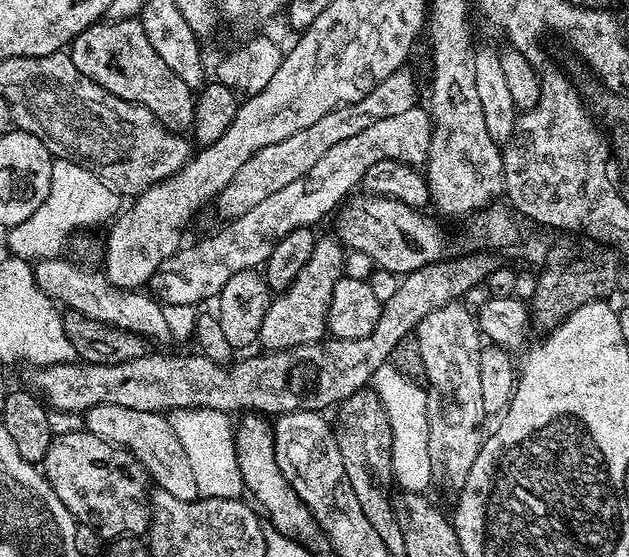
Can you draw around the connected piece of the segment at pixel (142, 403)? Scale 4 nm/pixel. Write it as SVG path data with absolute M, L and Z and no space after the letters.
M483 253L487 255L461 255L458 259L449 259L450 257L442 258L440 261L435 263L427 264L423 269L415 269L410 275L404 276L400 280L399 289L396 290L395 297L391 297L386 303L383 304L383 314L381 319L375 325L375 329L362 339L339 339L336 337L326 337L321 340L319 343L308 343L302 347L286 347L284 349L273 349L268 353L261 353L265 355L253 355L250 359L241 359L238 361L234 367L217 367L218 360L216 358L210 357L208 354L205 355L189 355L186 359L180 359L177 355L152 355L152 353L146 353L139 356L135 361L123 361L122 363L87 363L84 361L74 361L72 363L63 363L63 364L51 364L49 366L38 366L33 372L33 383L34 388L42 387L55 402L58 408L64 409L66 412L76 412L84 413L89 410L89 408L99 405L100 403L110 403L111 405L123 405L123 409L139 409L140 411L155 411L158 413L172 413L174 411L188 411L191 407L210 407L216 411L223 411L226 413L234 413L233 411L261 411L262 416L265 417L276 417L278 415L285 415L289 411L319 411L324 412L325 407L336 408L338 405L345 402L345 399L356 394L358 391L364 391L366 388L372 384L373 374L376 373L379 368L386 366L389 363L389 358L391 357L391 349L395 349L395 345L399 342L400 339L410 338L416 332L419 321L423 321L423 317L427 317L429 313L435 313L435 309L440 307L448 307L450 305L456 304L457 299L460 295L465 295L468 293L472 287L477 287L486 282L492 271L497 270L499 263L498 260L495 261L492 259L492 254Z

